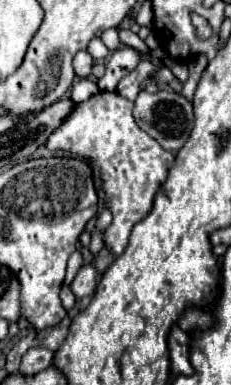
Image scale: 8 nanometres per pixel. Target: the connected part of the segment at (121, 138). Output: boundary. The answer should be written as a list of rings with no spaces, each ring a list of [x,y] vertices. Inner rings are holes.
[[[97,92],[89,100],[75,104],[71,114],[45,142],[47,150],[71,152],[99,168],[105,208],[113,214],[113,222],[103,232],[103,244],[115,256],[125,250],[133,226],[149,214],[153,198],[159,186],[167,180],[167,172],[175,162],[175,154],[161,148],[157,140],[137,126],[131,110],[133,102],[117,92]]]

